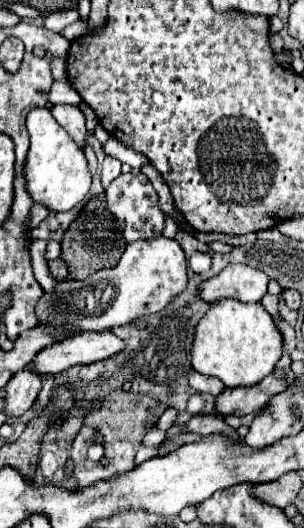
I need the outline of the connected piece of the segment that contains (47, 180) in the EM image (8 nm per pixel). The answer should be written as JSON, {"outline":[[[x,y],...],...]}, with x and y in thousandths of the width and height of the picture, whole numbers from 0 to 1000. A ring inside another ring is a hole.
{"outline":[[[105,206],[86,222],[86,241],[99,252],[99,282],[79,305],[79,343],[86,366],[112,384],[145,388],[158,400],[224,400],[250,392],[289,366],[303,331],[270,278],[204,244],[171,222],[164,206]]]}

